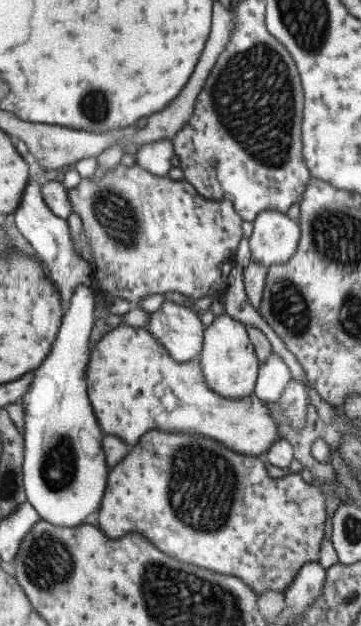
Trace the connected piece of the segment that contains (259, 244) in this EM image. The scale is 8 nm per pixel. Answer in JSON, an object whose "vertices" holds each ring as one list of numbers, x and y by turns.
{"vertices":[[261,211,252,222,252,232,248,237,250,256,262,266,268,268,273,264,287,261,296,250,300,229,297,221,289,219,286,213,279,211]]}

